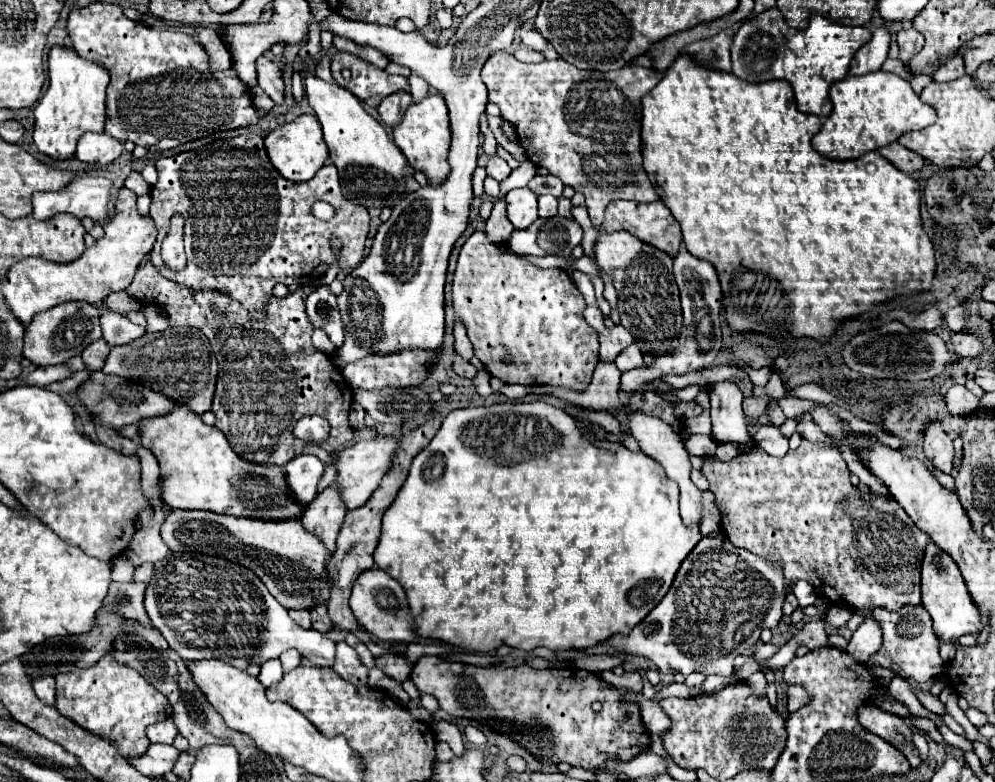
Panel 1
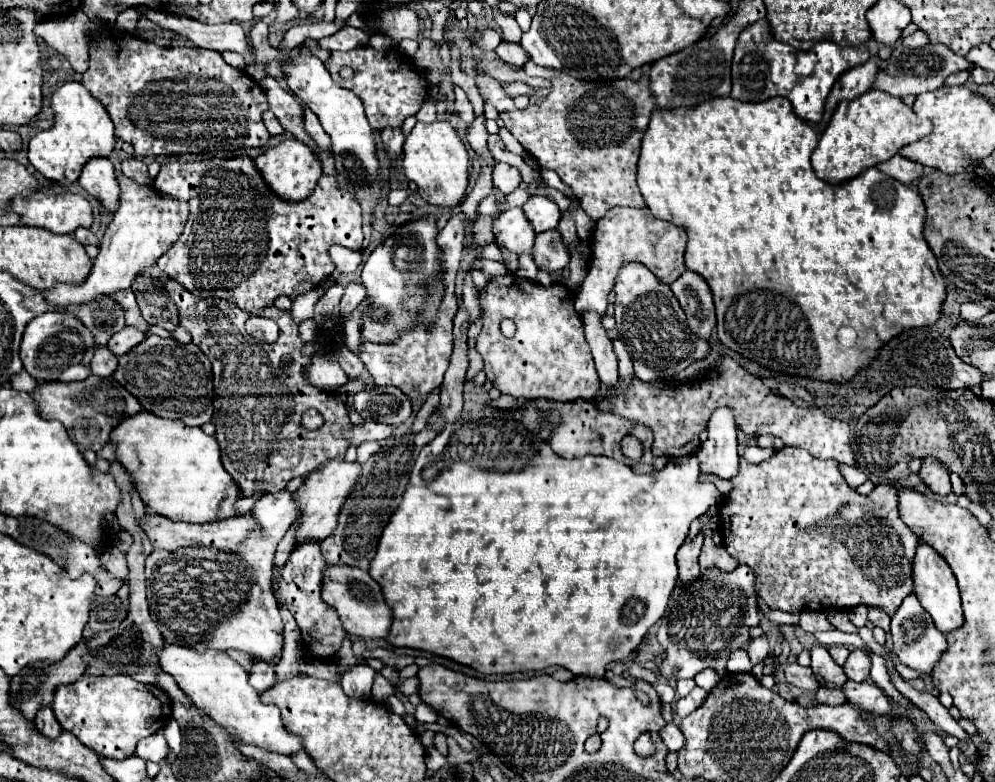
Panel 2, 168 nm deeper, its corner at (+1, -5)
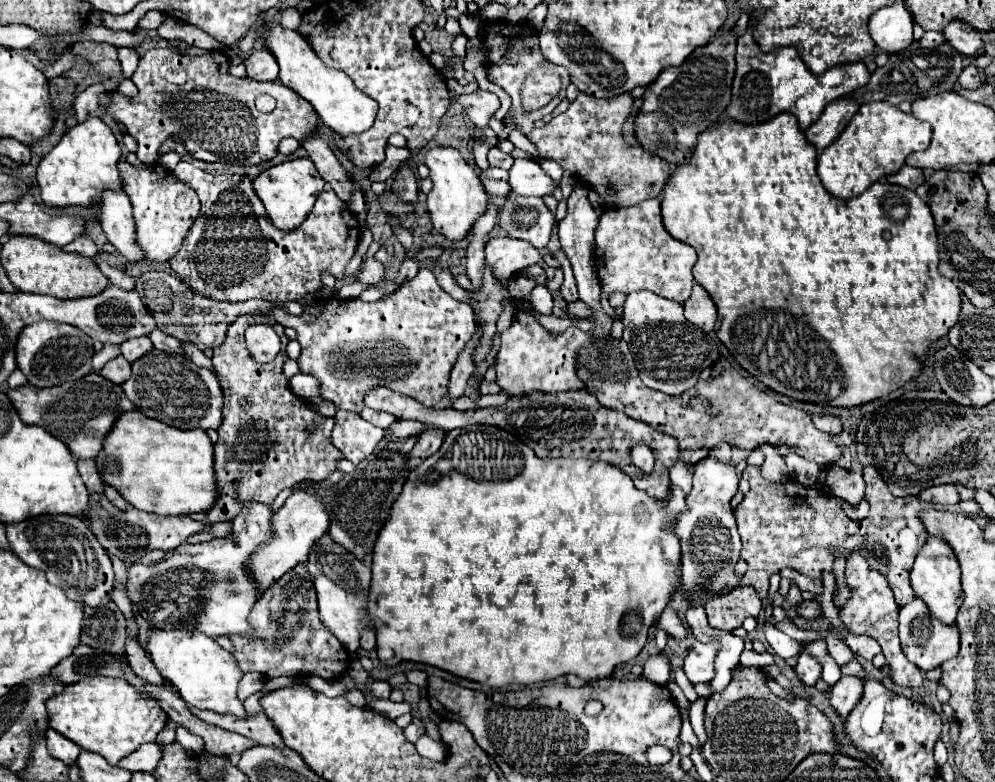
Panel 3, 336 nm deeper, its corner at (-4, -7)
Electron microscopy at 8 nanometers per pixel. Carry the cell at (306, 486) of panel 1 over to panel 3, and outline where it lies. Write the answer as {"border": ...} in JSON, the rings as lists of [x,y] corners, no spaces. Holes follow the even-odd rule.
{"border":[[[248,502],[242,512],[234,518],[234,530],[230,538],[214,538],[210,542],[198,542],[198,544],[180,544],[176,550],[164,554],[162,562],[154,564],[132,564],[128,568],[128,596],[134,604],[140,606],[142,616],[152,624],[152,628],[158,630],[182,630],[182,632],[202,632],[210,638],[218,636],[246,636],[246,638],[258,638],[254,636],[254,628],[250,628],[250,612],[260,596],[258,584],[254,582],[254,576],[246,568],[250,556],[272,536],[272,508],[270,504],[262,502]]]}

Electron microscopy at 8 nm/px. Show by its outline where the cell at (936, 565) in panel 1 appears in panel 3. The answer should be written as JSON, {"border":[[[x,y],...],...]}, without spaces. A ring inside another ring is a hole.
{"border":[[[928,538],[922,550],[916,556],[914,568],[910,572],[910,584],[918,598],[926,602],[930,612],[942,622],[942,624],[954,624],[956,614],[960,610],[962,602],[962,586],[960,586],[960,566],[954,556],[954,552],[948,548],[948,544],[942,538]]]}

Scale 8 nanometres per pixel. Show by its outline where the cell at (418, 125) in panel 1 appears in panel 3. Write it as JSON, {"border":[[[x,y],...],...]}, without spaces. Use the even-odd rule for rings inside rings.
{"border":[[[434,146],[426,152],[424,164],[430,168],[430,180],[432,180],[432,190],[428,194],[428,212],[434,224],[434,230],[444,234],[450,240],[460,240],[464,238],[476,218],[486,210],[488,202],[488,192],[484,190],[476,170],[468,166],[468,162],[462,158],[460,150],[452,146]]]}

